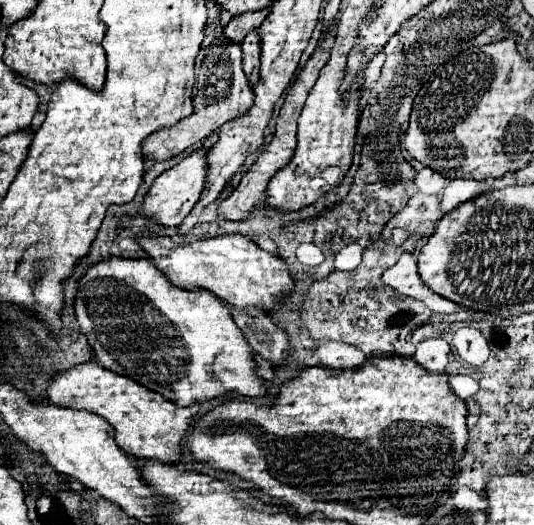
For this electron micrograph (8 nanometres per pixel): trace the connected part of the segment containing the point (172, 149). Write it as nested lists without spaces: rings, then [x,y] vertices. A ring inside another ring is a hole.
[[[220,36],[214,42],[214,46],[210,48],[208,56],[204,58],[202,66],[200,66],[200,70],[196,72],[196,90],[198,92],[194,96],[194,112],[190,118],[184,118],[176,126],[164,128],[164,130],[148,136],[142,142],[142,154],[146,160],[154,160],[154,162],[170,160],[170,158],[182,154],[184,150],[188,150],[190,146],[194,146],[196,142],[202,142],[204,138],[208,138],[222,124],[236,120],[250,110],[250,106],[254,102],[254,94],[242,72],[242,50],[238,44],[226,42],[224,36]]]

